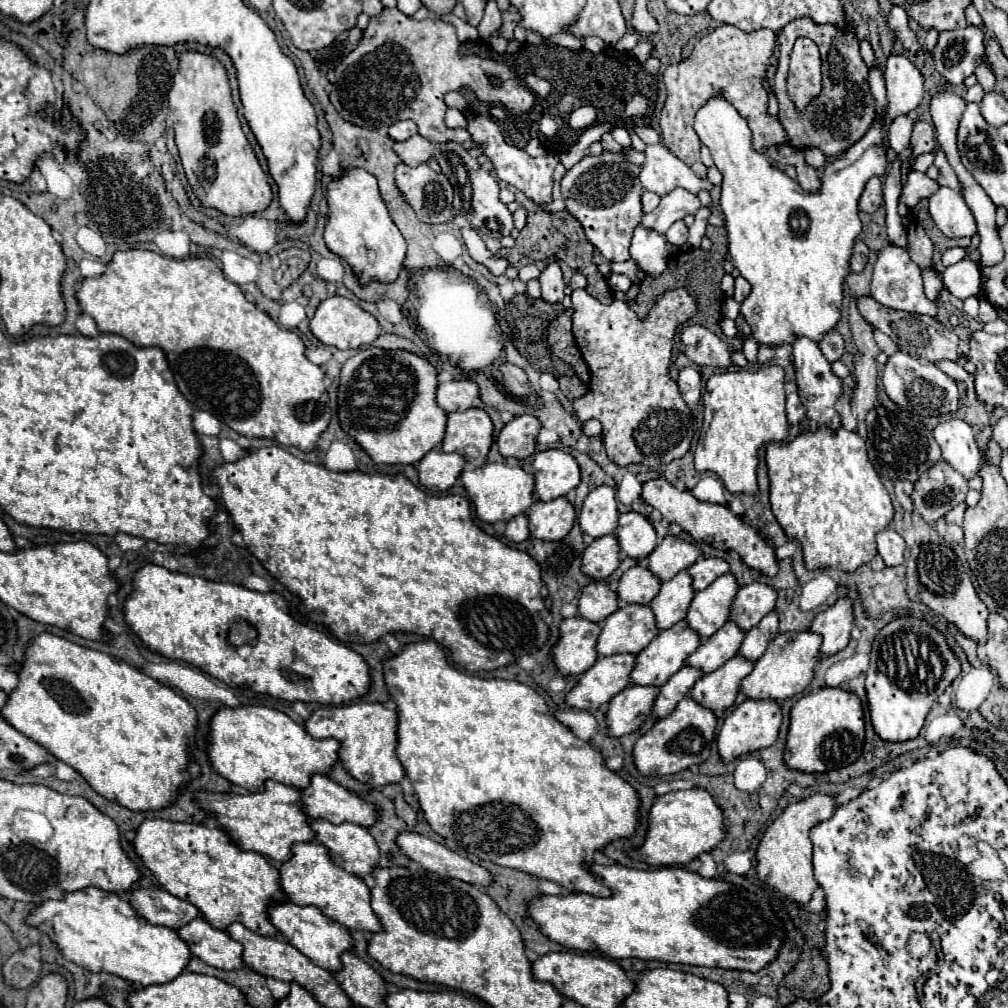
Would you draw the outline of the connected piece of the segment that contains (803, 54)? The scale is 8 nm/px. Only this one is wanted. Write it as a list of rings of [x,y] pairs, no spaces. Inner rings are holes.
[[[799,37],[793,47],[791,65],[789,65],[789,97],[797,105],[797,109],[805,109],[805,105],[817,97],[821,91],[821,59],[817,45]]]

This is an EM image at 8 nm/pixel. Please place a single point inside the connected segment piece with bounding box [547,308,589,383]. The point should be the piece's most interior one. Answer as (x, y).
(560, 340)

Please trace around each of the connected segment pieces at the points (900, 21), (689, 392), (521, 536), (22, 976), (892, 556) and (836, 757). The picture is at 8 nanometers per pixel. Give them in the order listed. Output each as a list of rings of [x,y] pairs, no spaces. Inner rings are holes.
[[[891,7],[887,27],[893,33],[893,37],[903,45],[903,49],[909,57],[917,57],[923,53],[921,43],[917,39],[917,33],[909,27],[909,15],[903,7]]]
[[[683,367],[679,371],[677,385],[679,385],[679,391],[681,391],[683,401],[691,409],[695,409],[697,403],[699,403],[699,397],[701,397],[701,375],[699,375],[699,371],[693,369],[693,367]]]
[[[523,513],[523,515],[517,515],[515,519],[511,519],[507,523],[505,535],[507,535],[509,541],[515,541],[515,543],[525,541],[529,537],[529,519],[527,519],[527,515]]]
[[[31,945],[13,953],[3,965],[3,977],[9,987],[25,989],[37,983],[41,975],[41,951],[39,945]]]
[[[887,527],[877,533],[877,549],[887,567],[901,565],[905,553],[905,539],[895,529]]]
[[[823,687],[817,693],[809,693],[801,697],[791,709],[791,725],[785,745],[785,763],[791,769],[805,773],[823,773],[831,769],[841,769],[855,763],[863,755],[865,745],[865,721],[863,721],[863,705],[861,699],[853,691],[845,691],[841,687]]]

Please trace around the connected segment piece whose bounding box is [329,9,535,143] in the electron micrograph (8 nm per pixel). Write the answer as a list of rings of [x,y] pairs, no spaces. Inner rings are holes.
[[[383,9],[379,17],[369,19],[359,45],[335,69],[335,93],[329,95],[331,103],[345,121],[361,127],[377,129],[401,119],[413,119],[419,135],[433,143],[464,143],[470,139],[466,128],[452,129],[451,133],[451,129],[445,127],[443,115],[447,105],[441,95],[447,91],[469,87],[481,101],[499,103],[511,113],[523,113],[533,107],[533,91],[527,89],[507,65],[488,65],[498,61],[477,55],[461,56],[459,47],[457,29],[451,23],[435,19],[417,21],[399,9]],[[433,25],[437,27],[437,35],[429,35],[433,33]]]

